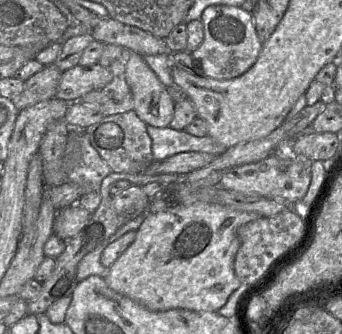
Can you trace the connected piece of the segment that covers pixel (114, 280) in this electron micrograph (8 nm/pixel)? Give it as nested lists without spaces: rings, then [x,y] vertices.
[[[195,203],[178,212],[147,213],[134,242],[108,268],[106,283],[117,293],[151,311],[186,309],[218,312],[241,286],[234,270],[234,259],[240,247],[238,230],[259,218],[266,217],[209,203]]]

